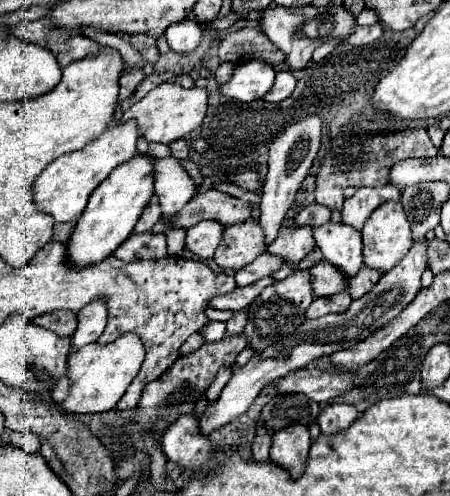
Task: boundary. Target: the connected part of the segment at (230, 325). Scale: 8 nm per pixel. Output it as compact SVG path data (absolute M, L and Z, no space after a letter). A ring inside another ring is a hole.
M236 313L228 323L226 323L226 335L232 337L232 335L240 335L242 329L246 325L246 313Z

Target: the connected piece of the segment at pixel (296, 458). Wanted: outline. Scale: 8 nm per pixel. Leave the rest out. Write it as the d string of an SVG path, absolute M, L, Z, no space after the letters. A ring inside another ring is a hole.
M294 425L282 429L282 433L276 433L276 437L272 437L270 461L286 469L292 479L298 479L304 473L310 445L310 433L306 427Z

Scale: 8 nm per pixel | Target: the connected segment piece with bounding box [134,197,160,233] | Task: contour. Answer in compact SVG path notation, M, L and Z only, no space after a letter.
M156 197L148 203L148 207L144 209L144 213L138 219L138 225L134 227L134 233L148 233L160 219L160 205L156 201Z

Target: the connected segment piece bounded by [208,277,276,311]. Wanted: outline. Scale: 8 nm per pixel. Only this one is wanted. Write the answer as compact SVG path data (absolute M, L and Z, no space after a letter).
M264 277L252 285L246 285L246 287L236 287L232 293L226 293L226 295L220 295L220 297L214 297L208 307L214 307L214 309L232 309L232 311L240 311L244 307L248 307L264 287L272 285L276 279L272 277Z

